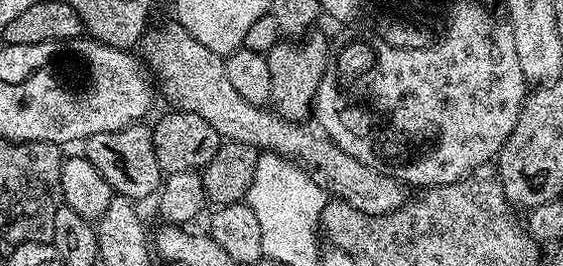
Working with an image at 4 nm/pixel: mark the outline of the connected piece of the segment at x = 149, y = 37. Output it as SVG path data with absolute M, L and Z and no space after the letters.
M169 20L165 26L160 26L157 30L149 29L142 39L143 50L142 61L145 67L150 71L151 77L159 85L161 82L165 92L176 101L173 102L175 109L194 112L194 116L202 116L202 120L206 120L210 124L210 128L214 128L214 132L220 134L221 139L250 144L261 152L278 154L281 158L288 159L289 162L303 166L308 171L308 175L333 199L347 202L348 205L363 214L382 216L394 212L398 207L404 205L406 201L405 183L397 180L393 175L392 179L388 174L379 174L378 171L372 170L376 168L373 168L369 163L354 160L354 156L342 152L342 148L335 146L329 138L321 136L315 129L312 129L313 131L307 130L309 128L307 125L299 122L287 122L271 109L246 104L246 100L242 100L242 95L235 90L234 84L230 84L230 80L226 78L224 58L215 54L210 48L206 48L206 44L198 44L198 40L194 40L194 36L190 36L190 32L186 32L186 28L179 22Z

